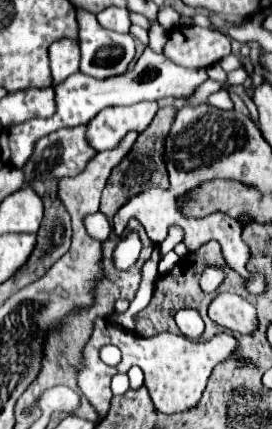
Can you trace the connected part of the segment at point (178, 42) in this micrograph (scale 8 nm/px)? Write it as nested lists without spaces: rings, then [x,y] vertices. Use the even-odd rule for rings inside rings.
[[[178,25],[168,33],[164,55],[190,69],[206,69],[232,51],[232,39],[198,25]]]

